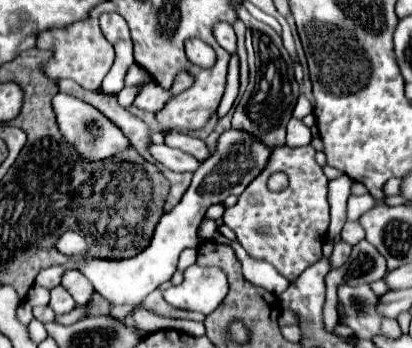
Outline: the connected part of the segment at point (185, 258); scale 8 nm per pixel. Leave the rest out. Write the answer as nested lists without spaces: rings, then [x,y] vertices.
[[[186,248],[180,254],[177,270],[184,272],[186,268],[193,265],[197,260],[196,248]]]

